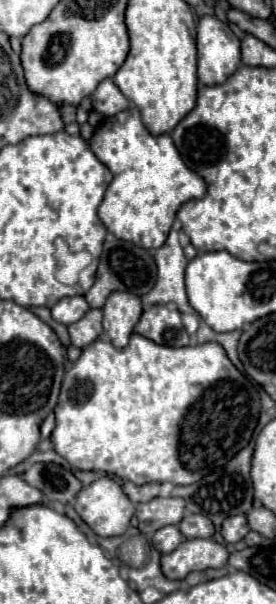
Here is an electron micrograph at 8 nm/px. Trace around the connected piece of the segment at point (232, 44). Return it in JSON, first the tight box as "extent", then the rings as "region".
{"extent":[197,16,241,84],"region":[[[203,16],[197,24],[199,82],[223,84],[241,64],[241,42],[229,26],[215,16]]]}

